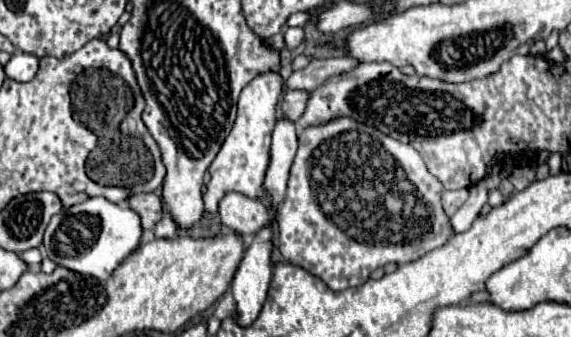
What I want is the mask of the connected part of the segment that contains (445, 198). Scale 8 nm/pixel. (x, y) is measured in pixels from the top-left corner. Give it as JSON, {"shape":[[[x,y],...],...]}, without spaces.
{"shape":[[[457,189],[457,191],[443,191],[441,193],[441,203],[443,203],[443,209],[445,213],[451,217],[459,207],[461,203],[467,199],[467,189]]]}

